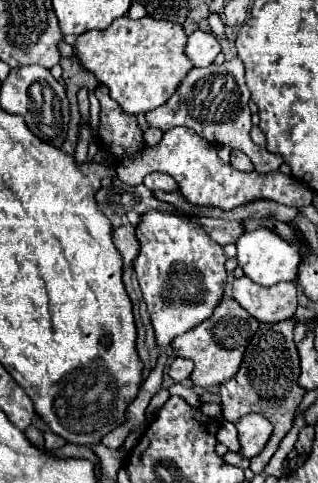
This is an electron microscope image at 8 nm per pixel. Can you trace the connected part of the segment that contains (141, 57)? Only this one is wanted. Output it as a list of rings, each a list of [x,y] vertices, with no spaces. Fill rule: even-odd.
[[[123,16],[105,30],[91,30],[77,38],[75,52],[79,62],[97,76],[111,92],[111,98],[129,114],[145,114],[165,104],[179,88],[183,76],[193,68],[185,56],[187,34],[181,24],[143,16],[131,20]]]

